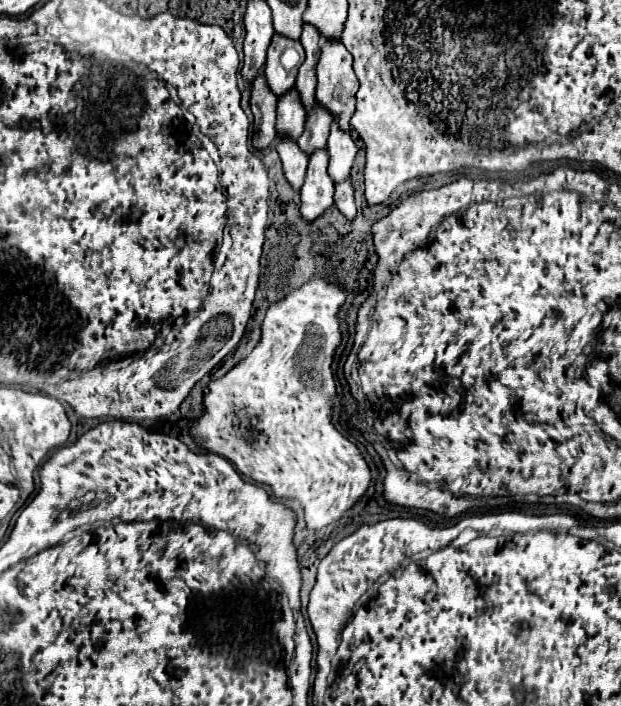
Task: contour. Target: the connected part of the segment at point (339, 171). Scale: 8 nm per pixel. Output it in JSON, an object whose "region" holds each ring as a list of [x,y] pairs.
{"region":[[[332,124],[330,138],[328,138],[328,156],[330,156],[328,174],[334,180],[334,184],[346,182],[350,178],[350,170],[352,170],[356,152],[358,148],[352,136],[348,132],[338,132],[338,128],[334,128]]]}

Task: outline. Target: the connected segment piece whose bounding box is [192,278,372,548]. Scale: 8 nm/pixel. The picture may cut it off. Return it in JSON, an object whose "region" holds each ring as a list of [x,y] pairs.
{"region":[[[312,278],[284,300],[274,302],[262,322],[260,344],[246,360],[242,360],[224,378],[210,386],[210,392],[204,398],[206,412],[192,428],[192,436],[206,450],[210,448],[216,454],[228,458],[232,466],[234,462],[234,468],[244,474],[242,478],[246,482],[262,486],[270,494],[270,500],[281,501],[284,506],[294,510],[294,548],[316,530],[322,530],[334,520],[340,520],[342,514],[362,498],[372,482],[370,468],[364,462],[360,450],[330,422],[332,400],[336,398],[336,382],[330,364],[333,362],[334,348],[342,342],[336,312],[344,300],[346,290],[342,290],[334,278]]]}

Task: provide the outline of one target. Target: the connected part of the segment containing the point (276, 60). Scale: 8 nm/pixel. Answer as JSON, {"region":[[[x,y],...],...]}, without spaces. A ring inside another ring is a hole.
{"region":[[[274,36],[272,44],[268,48],[264,76],[266,76],[268,88],[276,96],[282,96],[282,94],[286,94],[286,92],[290,92],[294,88],[296,74],[298,74],[298,68],[302,64],[302,60],[304,60],[304,48],[302,48],[300,42],[286,40],[284,36]],[[288,48],[294,48],[298,52],[298,62],[296,64],[282,64],[282,54]]]}

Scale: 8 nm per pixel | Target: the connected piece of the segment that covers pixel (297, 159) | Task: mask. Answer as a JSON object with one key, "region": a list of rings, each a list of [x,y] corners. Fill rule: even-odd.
{"region":[[[282,140],[282,144],[276,144],[276,150],[280,154],[280,160],[284,164],[284,178],[288,180],[288,184],[300,192],[302,184],[304,184],[304,176],[306,176],[306,168],[308,168],[308,158],[306,154],[298,148],[298,144],[290,144],[290,140]]]}

